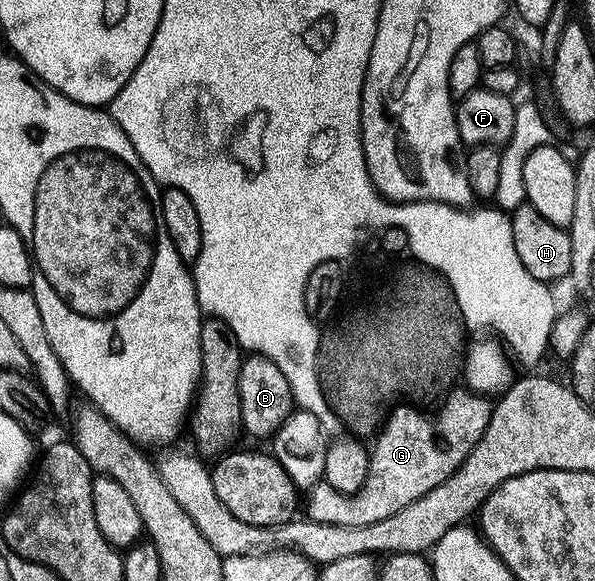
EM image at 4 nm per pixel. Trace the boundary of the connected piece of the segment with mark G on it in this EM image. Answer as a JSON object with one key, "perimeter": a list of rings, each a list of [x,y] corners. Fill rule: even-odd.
{"perimeter":[[[454,388],[445,395],[440,406],[441,411],[433,419],[420,414],[416,405],[396,406],[372,443],[363,489],[357,494],[344,494],[335,492],[335,488],[324,480],[317,482],[307,491],[308,517],[314,522],[336,526],[375,524],[387,520],[387,516],[419,500],[419,496],[431,492],[431,488],[450,478],[483,436],[491,420],[493,402],[476,390]]]}

